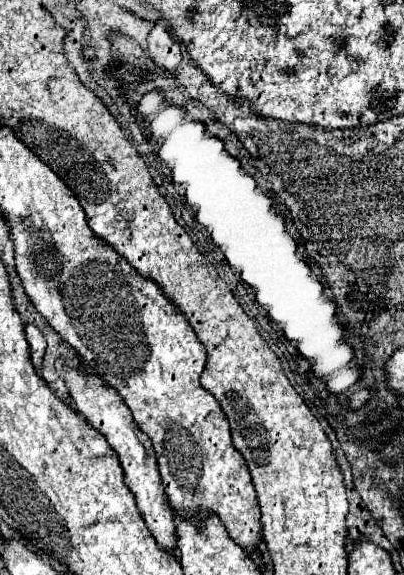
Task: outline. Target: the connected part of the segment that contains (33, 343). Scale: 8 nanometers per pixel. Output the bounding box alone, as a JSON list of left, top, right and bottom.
[25,324,45,368]

